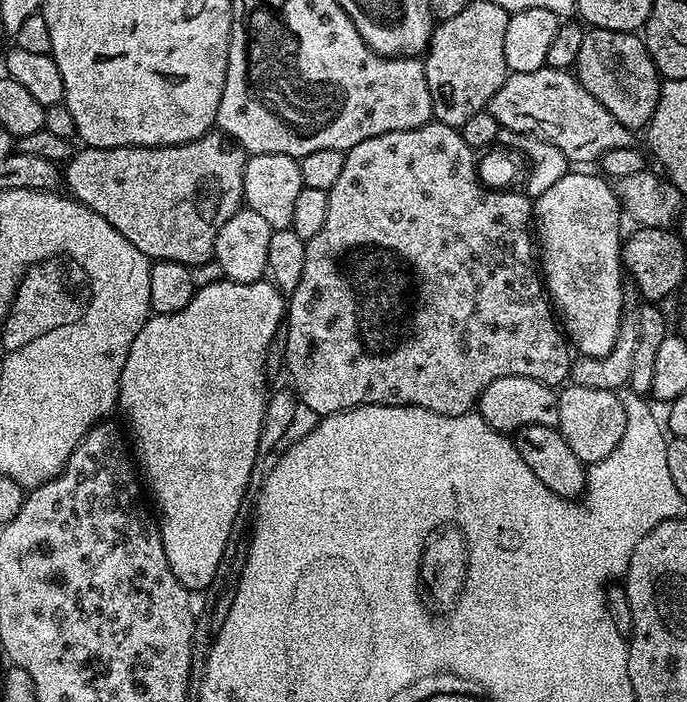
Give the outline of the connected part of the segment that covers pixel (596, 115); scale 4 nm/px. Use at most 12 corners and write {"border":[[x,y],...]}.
{"border":[[571,71],[513,72],[487,111],[576,166],[633,147]]}

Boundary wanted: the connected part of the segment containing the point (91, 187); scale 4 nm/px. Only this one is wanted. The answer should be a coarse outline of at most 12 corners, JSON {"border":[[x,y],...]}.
{"border":[[219,130],[73,151],[67,191],[149,261],[213,259],[244,204]]}

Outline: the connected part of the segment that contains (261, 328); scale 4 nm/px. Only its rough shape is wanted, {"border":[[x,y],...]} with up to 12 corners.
{"border":[[271,279],[149,315],[119,411],[174,578],[211,589],[286,316]]}

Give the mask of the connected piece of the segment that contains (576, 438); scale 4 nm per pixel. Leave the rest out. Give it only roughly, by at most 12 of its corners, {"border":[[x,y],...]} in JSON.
{"border":[[569,383],[558,392],[566,446],[586,466],[626,434],[615,392]]}

